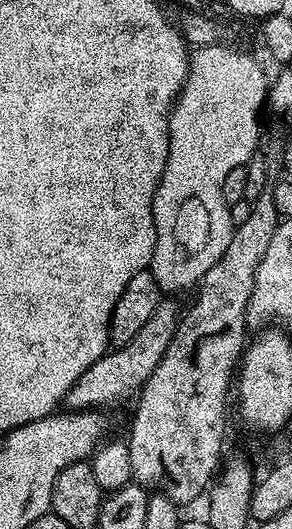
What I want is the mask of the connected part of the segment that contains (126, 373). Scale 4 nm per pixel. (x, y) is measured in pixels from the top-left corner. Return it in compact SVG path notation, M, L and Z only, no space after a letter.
M164 297L158 302L152 317L148 317L148 322L140 328L136 337L132 337L132 341L128 341L128 345L107 350L95 363L88 365L80 377L76 377L76 385L68 389L64 400L71 412L103 409L113 403L122 403L125 399L133 400L141 392L156 365L160 365L164 353L168 353L168 345L172 345L172 337L178 328L180 307L178 311L177 305L170 299L173 298Z

